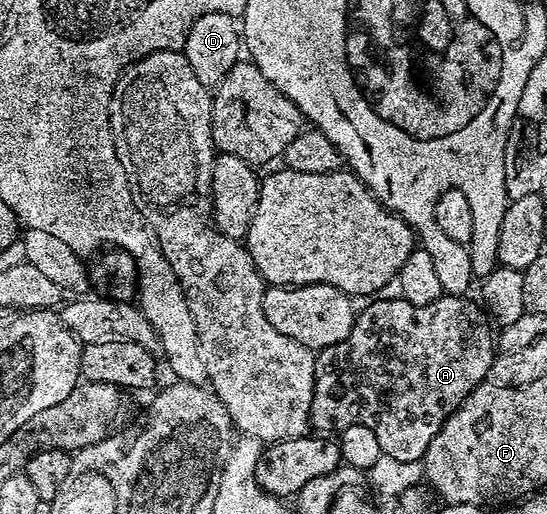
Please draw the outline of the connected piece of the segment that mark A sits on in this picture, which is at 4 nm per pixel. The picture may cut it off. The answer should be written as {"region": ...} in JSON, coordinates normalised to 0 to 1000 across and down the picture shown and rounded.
{"region":[[[814,568],[788,591],[755,591],[748,588],[746,582],[731,578],[697,576],[682,584],[669,603],[658,605],[658,609],[647,617],[645,642],[634,654],[634,661],[620,661],[620,669],[605,669],[596,681],[585,683],[585,687],[578,691],[580,737],[576,739],[576,763],[572,765],[570,827],[574,831],[616,829],[614,833],[629,833],[651,821],[662,821],[682,835],[686,848],[693,848],[698,883],[722,887],[722,895],[770,899],[777,889],[781,872],[788,864],[788,856],[795,856],[795,848],[803,840],[806,827],[814,823],[815,813],[835,800],[843,780],[854,772],[878,743],[888,741],[888,737],[896,733],[901,718],[905,642],[894,636],[894,626],[898,628],[896,613],[888,609],[878,593],[872,597],[861,582],[863,578],[857,576]]]}

